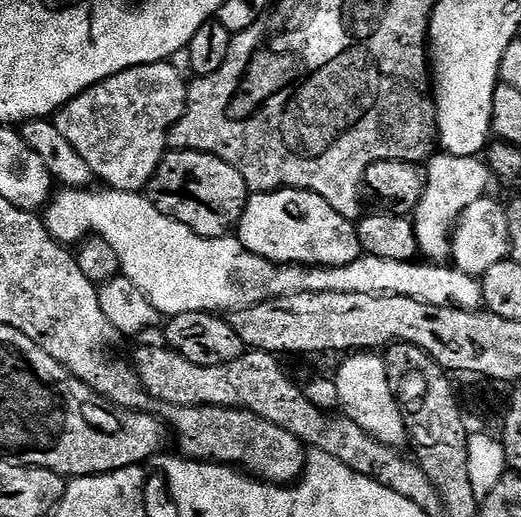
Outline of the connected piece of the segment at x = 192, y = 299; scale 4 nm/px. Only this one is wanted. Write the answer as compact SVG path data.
M63 186L52 195L41 216L43 223L47 225L49 234L58 244L64 246L78 245L92 236L99 236L105 242L109 242L120 259L122 275L128 276L133 282L133 286L137 286L137 290L141 290L141 294L145 294L145 298L149 298L149 302L153 302L153 306L163 318L190 312L230 314L237 310L245 310L249 306L257 306L266 300L302 292L352 292L353 294L377 294L378 296L404 296L405 298L417 298L417 302L425 302L433 306L464 308L470 312L484 307L482 283L474 276L458 271L454 267L444 266L439 262L412 262L410 264L385 262L385 258L363 254L353 263L336 268L274 264L245 250L245 246L234 235L228 234L217 238L198 236L196 232L189 230L189 226L161 214L161 210L157 210L157 206L153 206L153 202L149 202L146 195L137 192L118 192L115 188L108 187L104 187L103 192L91 191Z

